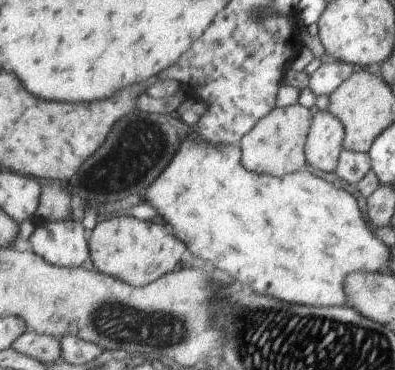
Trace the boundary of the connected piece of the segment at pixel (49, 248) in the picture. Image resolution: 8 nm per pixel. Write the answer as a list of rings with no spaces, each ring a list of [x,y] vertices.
[[[71,219],[56,221],[36,220],[35,231],[29,237],[32,250],[50,263],[60,267],[80,267],[90,258],[89,234],[82,221]]]

